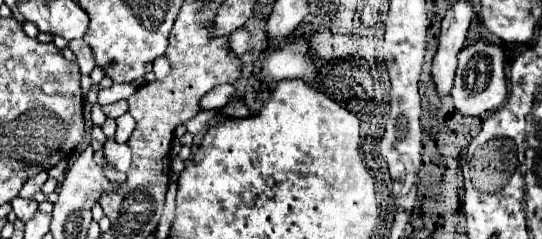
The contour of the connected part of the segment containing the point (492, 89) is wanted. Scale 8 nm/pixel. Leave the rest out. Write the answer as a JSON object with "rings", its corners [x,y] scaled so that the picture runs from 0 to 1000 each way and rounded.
{"rings":[[[880,163],[869,188],[858,188],[843,238],[847,238],[847,272],[843,272],[839,347],[832,372],[832,406],[836,406],[839,448],[854,481],[880,481],[880,490],[887,490],[902,464],[917,464],[935,406],[928,205],[902,163]]]}

